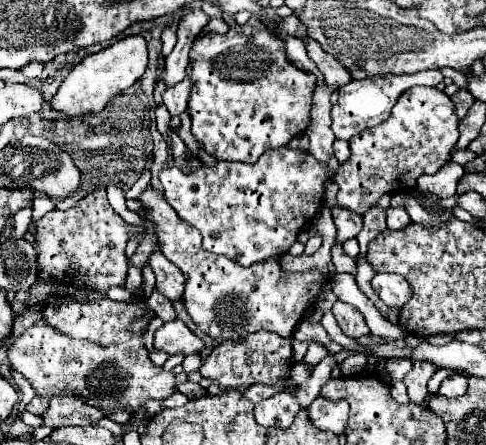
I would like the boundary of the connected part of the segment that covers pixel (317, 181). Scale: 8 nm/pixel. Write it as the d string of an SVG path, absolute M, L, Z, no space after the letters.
M279 147L265 151L255 163L215 161L191 173L171 165L159 177L167 203L203 235L203 249L247 267L287 253L297 241L297 233L321 209L323 191L327 181L333 181L333 171L309 151Z

